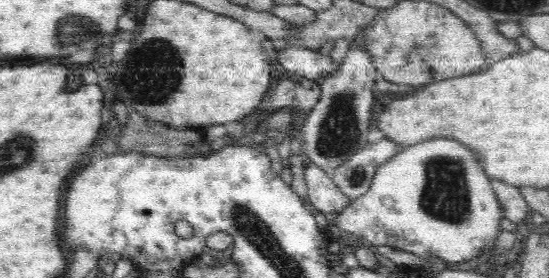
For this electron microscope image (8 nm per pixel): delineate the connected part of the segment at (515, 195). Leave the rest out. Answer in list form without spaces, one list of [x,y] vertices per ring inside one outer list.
[[[490,180],[490,182],[499,204],[503,207],[505,218],[512,222],[521,222],[530,218],[531,209],[519,188],[499,180]]]

